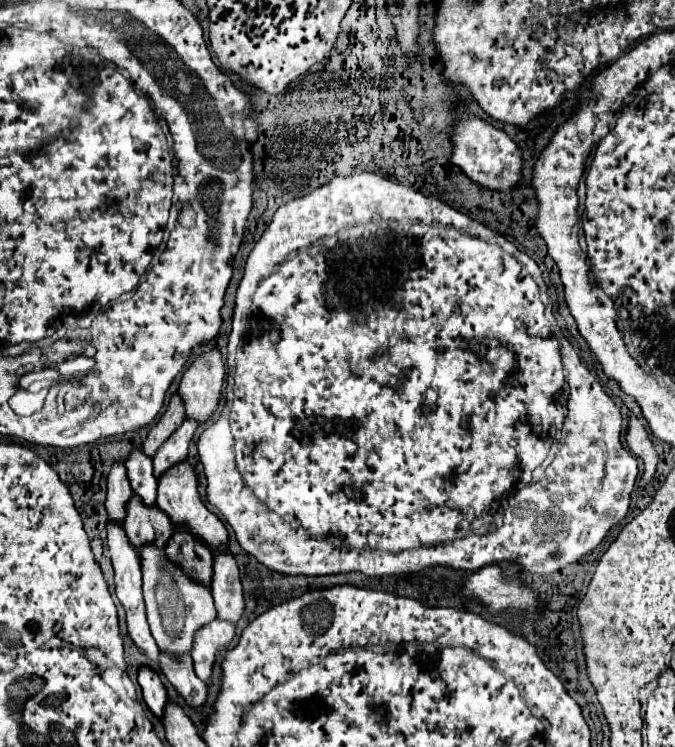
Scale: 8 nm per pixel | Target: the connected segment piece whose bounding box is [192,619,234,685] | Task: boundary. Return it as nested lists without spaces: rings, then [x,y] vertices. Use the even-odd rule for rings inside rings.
[[[214,619],[210,625],[198,631],[198,637],[194,639],[192,659],[194,659],[194,673],[210,685],[212,665],[216,661],[216,655],[226,649],[226,645],[234,639],[234,627],[226,621]]]

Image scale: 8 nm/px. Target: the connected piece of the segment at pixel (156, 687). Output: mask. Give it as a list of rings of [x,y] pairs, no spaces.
[[[142,667],[140,673],[138,673],[138,683],[142,687],[142,695],[144,695],[144,701],[148,705],[148,709],[158,717],[162,719],[164,717],[164,707],[166,707],[166,689],[160,681],[160,677],[148,669],[148,667]]]

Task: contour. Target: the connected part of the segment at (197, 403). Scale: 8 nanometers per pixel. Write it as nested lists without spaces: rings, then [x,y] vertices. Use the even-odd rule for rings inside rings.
[[[210,351],[198,357],[182,375],[178,395],[186,409],[186,419],[206,423],[222,397],[224,363],[220,351]]]

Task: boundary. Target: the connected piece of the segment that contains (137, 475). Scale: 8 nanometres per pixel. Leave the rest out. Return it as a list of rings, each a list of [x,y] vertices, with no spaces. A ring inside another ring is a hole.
[[[134,449],[126,461],[126,477],[130,481],[132,493],[138,495],[146,507],[156,507],[158,481],[152,471],[152,459],[146,457],[142,449]]]

